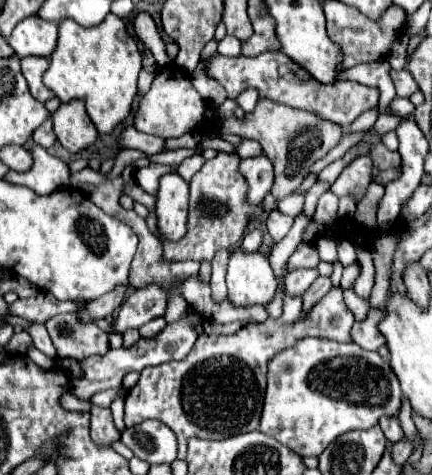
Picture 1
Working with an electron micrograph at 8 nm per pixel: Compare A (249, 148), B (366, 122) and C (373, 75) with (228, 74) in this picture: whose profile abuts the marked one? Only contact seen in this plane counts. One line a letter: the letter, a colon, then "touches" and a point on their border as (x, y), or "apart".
A: apart
B: touches (359, 114)
C: touches (365, 85)

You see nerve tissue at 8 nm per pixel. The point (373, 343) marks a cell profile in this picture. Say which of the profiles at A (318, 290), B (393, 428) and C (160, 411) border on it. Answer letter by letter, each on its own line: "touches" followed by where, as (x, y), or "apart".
A: apart
B: apart
C: touches (350, 331)

